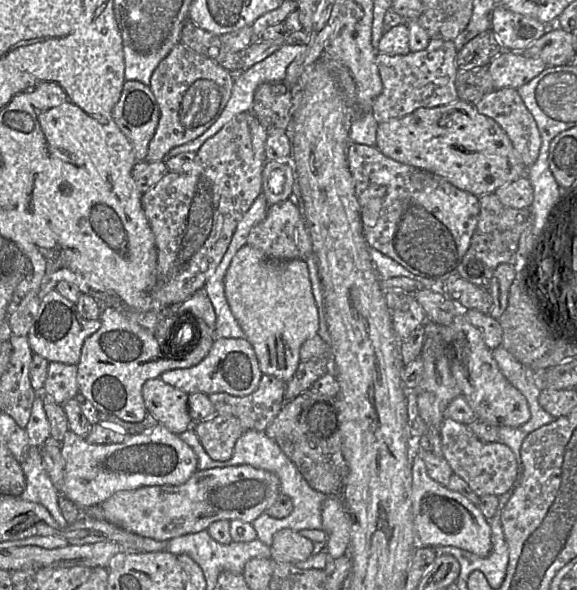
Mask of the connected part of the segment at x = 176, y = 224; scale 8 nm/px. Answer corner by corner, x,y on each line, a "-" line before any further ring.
246,111
236,115
232,120
226,123
214,136
207,139
199,150
195,153
194,161
191,163
189,171
175,173
169,171
165,176
151,187
147,192
142,193
141,204
143,211
148,219
151,231
154,235
157,251
156,282
151,289
150,299
153,309
168,308
170,305
179,305
197,291
202,289
207,279
214,273
220,264
238,223
242,220
244,214
249,210
254,201
262,193
262,170
267,161
265,148
262,153
257,153
253,143
253,133
251,129
252,120
257,121
263,126
251,111

